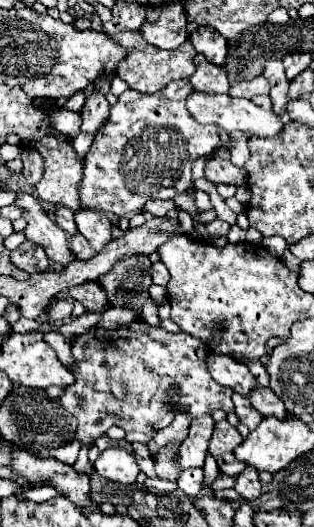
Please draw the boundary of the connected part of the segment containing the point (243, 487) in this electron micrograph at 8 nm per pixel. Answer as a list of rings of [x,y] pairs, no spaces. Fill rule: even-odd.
[[[247,466],[247,468],[237,476],[235,490],[237,490],[245,500],[255,500],[255,498],[259,498],[259,494],[261,494],[261,482],[259,482],[257,472],[255,472],[251,466]]]

